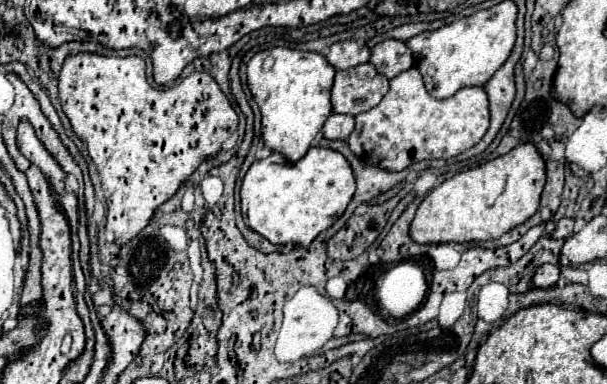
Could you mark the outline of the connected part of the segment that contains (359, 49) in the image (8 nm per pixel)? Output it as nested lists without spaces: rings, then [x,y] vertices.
[[[345,40],[345,42],[337,42],[331,46],[331,52],[327,56],[327,60],[339,68],[339,70],[347,70],[359,64],[369,62],[371,58],[371,50],[365,44],[359,44],[355,40]]]

